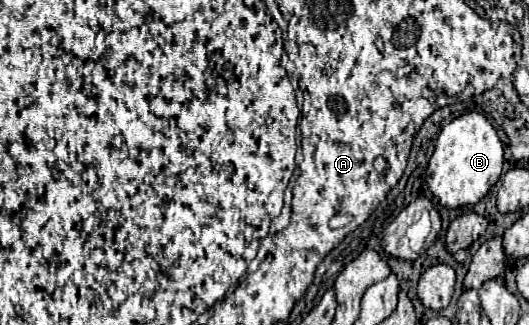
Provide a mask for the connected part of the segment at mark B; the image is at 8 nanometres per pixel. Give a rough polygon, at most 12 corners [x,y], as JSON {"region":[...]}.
{"region":[[481,113],[445,125],[427,167],[447,207],[497,183],[503,143]]}

